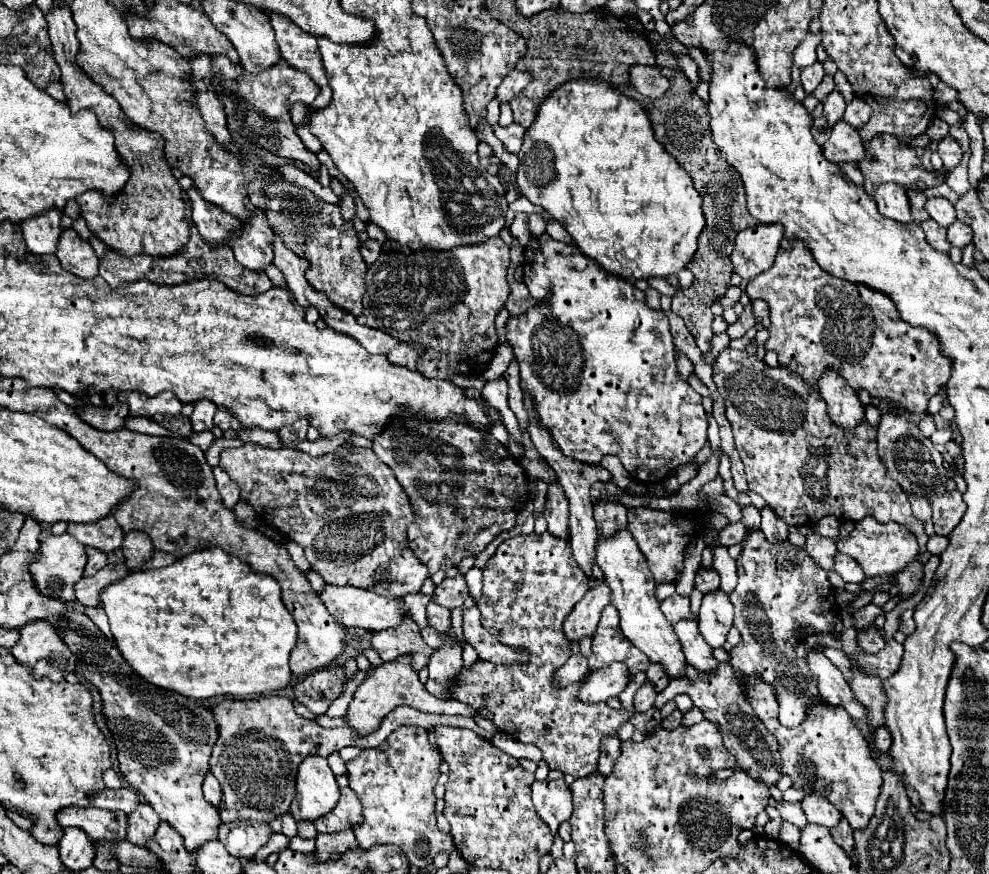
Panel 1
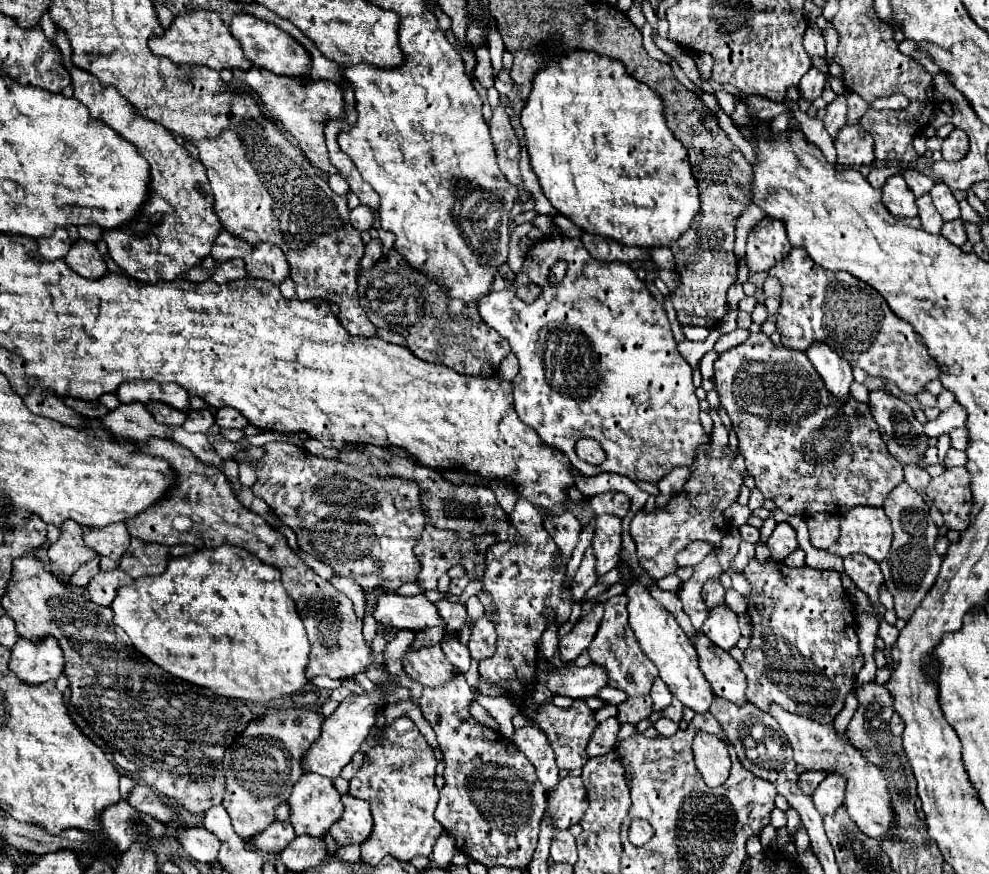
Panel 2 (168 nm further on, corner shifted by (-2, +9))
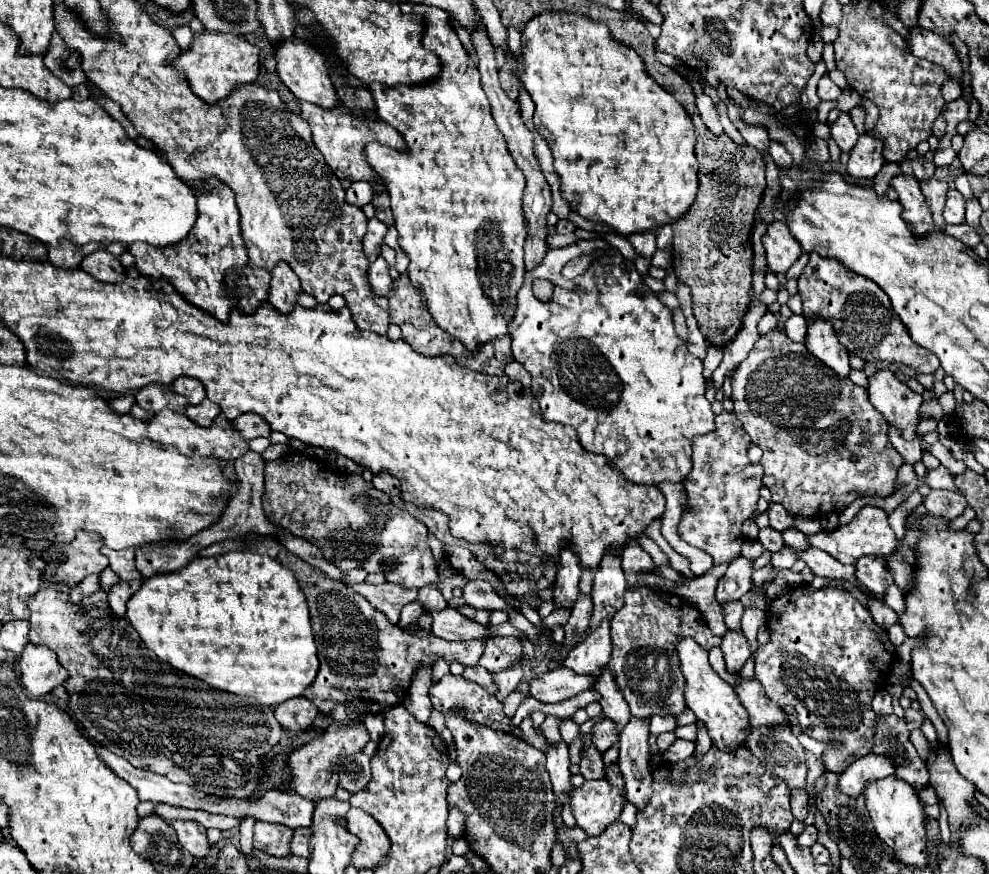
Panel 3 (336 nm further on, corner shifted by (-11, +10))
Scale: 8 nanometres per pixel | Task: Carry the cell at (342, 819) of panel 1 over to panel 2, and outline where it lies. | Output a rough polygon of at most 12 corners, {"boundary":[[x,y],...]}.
{"boundary":[[341,797],[343,819],[331,827],[339,847],[361,845],[373,831],[369,803]]}

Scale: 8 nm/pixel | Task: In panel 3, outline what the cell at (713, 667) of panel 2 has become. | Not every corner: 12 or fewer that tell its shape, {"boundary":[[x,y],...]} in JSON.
{"boundary":[[732,674],[752,726],[786,724],[756,678]]}

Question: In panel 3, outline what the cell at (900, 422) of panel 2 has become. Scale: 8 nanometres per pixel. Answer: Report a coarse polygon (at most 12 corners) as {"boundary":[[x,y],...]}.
{"boundary":[[890,370],[870,376],[870,402],[886,422],[916,438],[922,396]]}

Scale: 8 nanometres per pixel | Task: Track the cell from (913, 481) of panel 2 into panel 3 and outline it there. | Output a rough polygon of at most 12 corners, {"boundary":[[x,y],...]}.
{"boundary":[[888,428],[892,446],[906,464],[922,460],[920,440],[904,442],[900,432]]}

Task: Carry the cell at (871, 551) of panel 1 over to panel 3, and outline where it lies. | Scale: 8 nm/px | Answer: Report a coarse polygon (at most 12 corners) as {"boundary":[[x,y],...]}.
{"boundary":[[862,506],[850,524],[807,539],[842,564],[888,556],[888,512]]}

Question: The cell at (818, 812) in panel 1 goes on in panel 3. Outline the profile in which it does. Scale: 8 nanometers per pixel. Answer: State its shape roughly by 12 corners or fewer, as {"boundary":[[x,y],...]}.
{"boundary":[[878,756],[854,760],[838,790],[856,796],[866,782],[892,774],[892,762]]}

